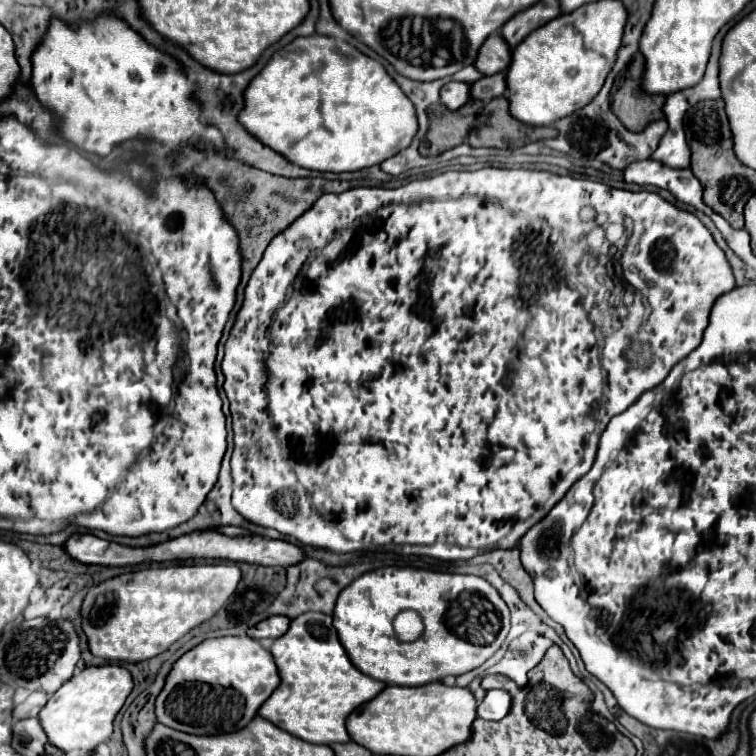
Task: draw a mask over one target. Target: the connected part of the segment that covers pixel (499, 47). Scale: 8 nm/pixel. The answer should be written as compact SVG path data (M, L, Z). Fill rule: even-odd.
M493 33L481 45L477 61L475 61L475 67L483 75L491 75L491 73L505 71L509 63L511 63L511 49L509 49L507 41L503 41L503 37L499 33Z

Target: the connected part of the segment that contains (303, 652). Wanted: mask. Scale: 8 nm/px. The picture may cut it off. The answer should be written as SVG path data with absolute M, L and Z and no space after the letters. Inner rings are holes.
M311 611L311 613L303 613L303 615L295 617L289 625L289 631L283 637L275 639L275 643L271 647L271 655L275 657L275 663L279 667L281 685L263 703L263 707L259 709L259 715L265 717L267 721L271 721L273 725L281 727L283 731L287 731L303 741L309 741L309 743L323 743L323 745L349 743L351 737L345 727L347 717L351 715L353 709L371 701L375 695L379 695L385 689L385 683L371 679L353 667L343 645L339 643L335 627L331 625L331 617L325 613Z

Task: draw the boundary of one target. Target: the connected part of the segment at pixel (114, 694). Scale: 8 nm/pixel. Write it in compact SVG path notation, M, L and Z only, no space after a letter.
M121 665L85 667L75 673L41 709L41 727L49 737L49 743L63 751L83 749L93 751L99 743L107 741L113 733L113 721L133 689L131 673Z

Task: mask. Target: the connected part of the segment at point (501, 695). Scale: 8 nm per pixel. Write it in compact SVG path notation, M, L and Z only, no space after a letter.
M487 691L485 699L477 707L477 715L487 721L501 721L511 709L511 695L507 691Z

